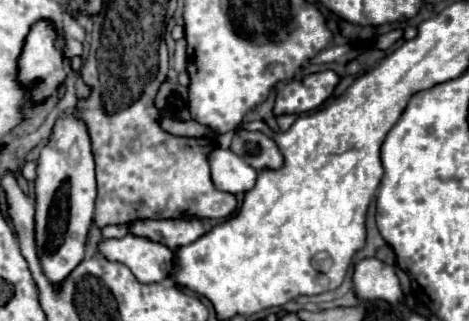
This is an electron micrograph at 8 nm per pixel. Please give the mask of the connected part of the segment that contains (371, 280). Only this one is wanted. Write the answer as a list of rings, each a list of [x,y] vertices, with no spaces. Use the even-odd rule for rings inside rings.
[[[370,257],[360,259],[352,273],[352,289],[358,299],[382,299],[390,305],[402,301],[402,289],[392,265]]]

